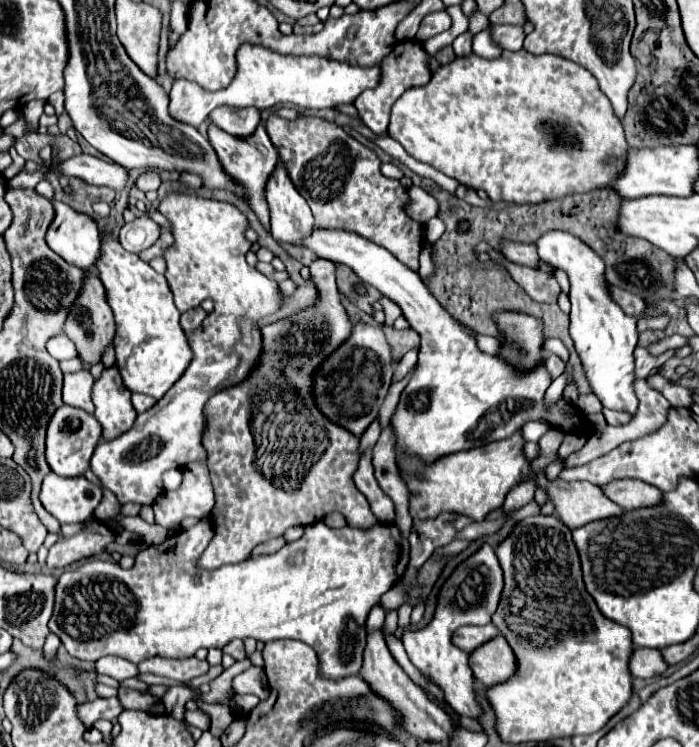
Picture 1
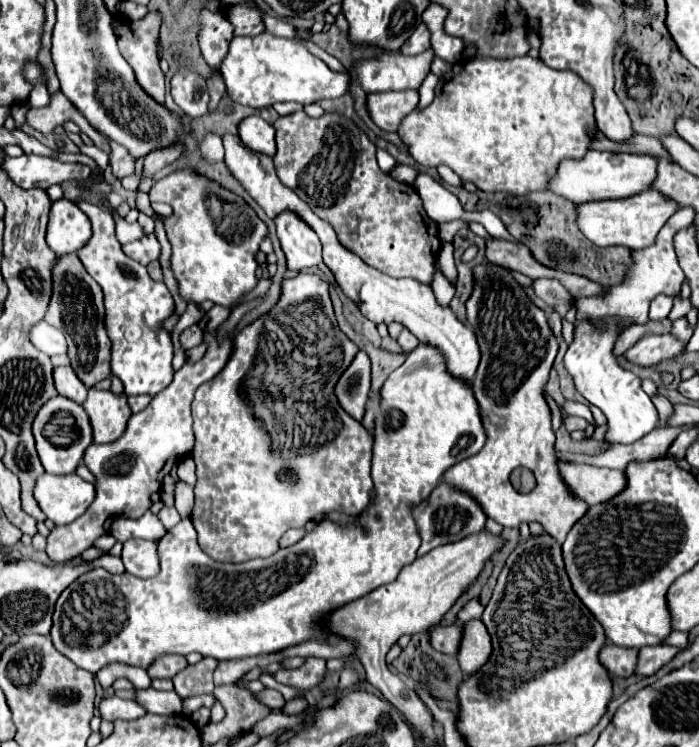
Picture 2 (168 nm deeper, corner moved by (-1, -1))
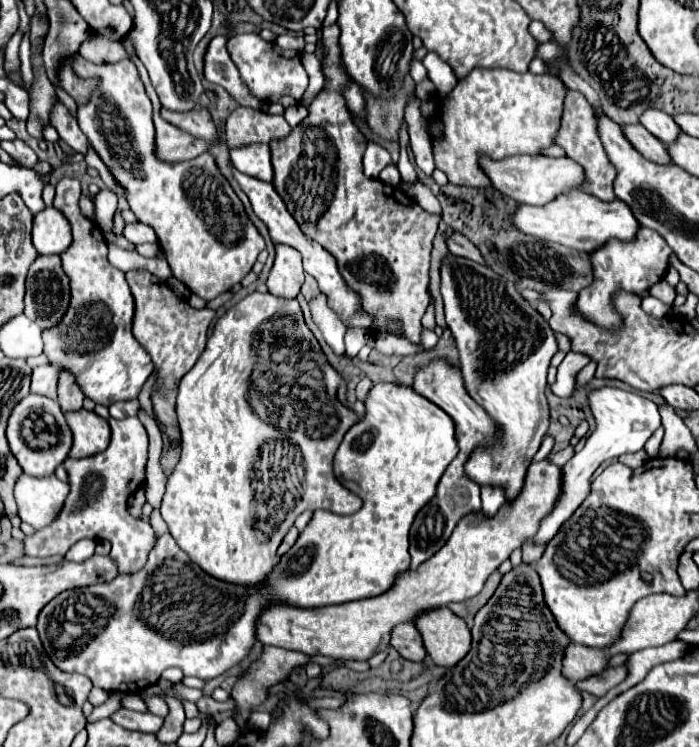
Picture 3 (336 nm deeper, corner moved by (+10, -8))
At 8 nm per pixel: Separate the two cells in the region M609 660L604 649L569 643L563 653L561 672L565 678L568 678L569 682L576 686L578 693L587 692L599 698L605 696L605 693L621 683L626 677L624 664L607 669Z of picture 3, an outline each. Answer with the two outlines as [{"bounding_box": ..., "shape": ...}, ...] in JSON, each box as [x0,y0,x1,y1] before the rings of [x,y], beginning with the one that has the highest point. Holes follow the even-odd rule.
[{"bounding_box":[561,643,609,684],"shape":[[[569,643],[563,653],[561,672],[575,684],[605,671],[609,660],[604,649]]]},{"bounding_box":[574,664,626,698],"shape":[[[621,664],[616,668],[611,667],[611,669],[606,669],[603,672],[599,672],[599,674],[585,678],[585,680],[581,680],[581,682],[577,682],[574,685],[578,693],[587,692],[599,698],[605,696],[605,693],[621,683],[625,677],[626,667]]]}]

